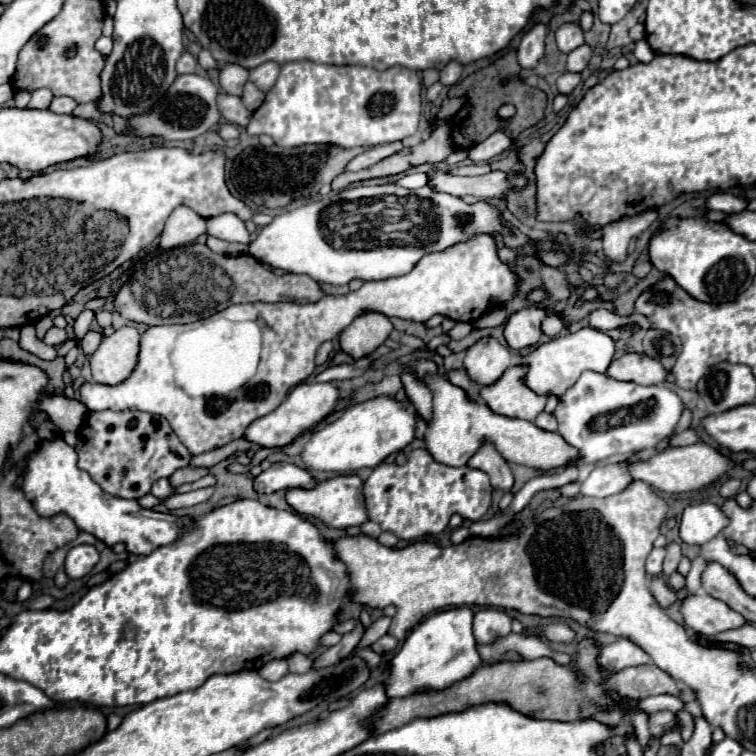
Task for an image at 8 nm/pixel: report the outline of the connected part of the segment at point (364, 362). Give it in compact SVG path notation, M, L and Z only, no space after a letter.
M362 358L358 360L356 364L340 364L340 366L332 366L324 372L320 372L316 376L318 382L334 382L334 380L344 380L344 378L352 378L352 376L358 376L362 374L368 366L370 366L370 358Z

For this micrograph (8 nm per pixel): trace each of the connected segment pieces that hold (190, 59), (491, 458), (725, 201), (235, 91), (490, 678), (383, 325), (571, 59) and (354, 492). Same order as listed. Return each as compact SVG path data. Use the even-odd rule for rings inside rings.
M184 52L180 60L176 62L176 72L178 74L192 74L196 70L196 58L190 52Z
M492 444L482 446L468 462L468 466L472 468L480 468L490 476L490 482L494 488L500 488L504 492L508 492L514 486L514 478L510 472L508 462L494 450Z
M716 192L716 194L710 194L706 198L706 208L716 210L716 212L734 214L734 212L744 210L746 206L748 206L748 200L746 198L738 198L738 196L728 194L728 192Z
M224 64L220 70L220 88L230 96L242 96L242 88L248 80L248 70L238 64Z
M584 638L578 644L576 656L568 666L562 666L552 658L484 664L472 676L444 690L414 692L406 698L394 698L376 720L376 734L400 728L416 718L432 718L446 712L458 712L482 702L508 702L510 706L532 718L548 718L548 720L596 718L598 722L606 724L608 712L614 708L614 700L610 698L610 692L618 692L622 698L632 698L630 688L648 684L648 696L658 696L658 694L680 696L682 684L678 684L678 680L674 680L668 672L656 668L656 664L642 664L636 668L624 668L620 672L600 670L596 662L600 648L602 646L596 640Z
M366 312L356 316L338 336L340 348L354 356L362 358L370 352L374 352L392 332L392 322L388 316L380 312Z
M580 46L580 48L576 48L574 52L570 52L568 54L568 62L566 62L566 72L582 72L586 66L588 66L588 62L590 62L590 56L592 56L592 48L590 46Z
M336 476L326 482L318 482L316 488L312 490L288 490L286 492L286 502L304 516L314 516L320 522L324 522L328 528L350 528L350 526L360 526L364 524L366 510L364 510L364 496L362 496L362 480L358 476Z

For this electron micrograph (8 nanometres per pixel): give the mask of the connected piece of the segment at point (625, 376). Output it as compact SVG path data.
M624 354L624 356L616 358L610 364L610 368L608 368L606 374L612 376L614 380L636 382L640 386L660 384L666 378L664 366L658 360L648 358L644 354Z

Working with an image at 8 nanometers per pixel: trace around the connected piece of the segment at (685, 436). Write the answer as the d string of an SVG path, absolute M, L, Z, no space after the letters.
M684 430L684 432L678 432L674 436L670 436L668 444L670 446L688 446L688 444L696 444L700 438L694 430Z

